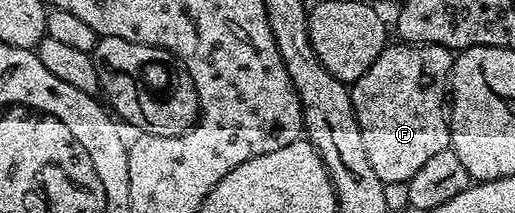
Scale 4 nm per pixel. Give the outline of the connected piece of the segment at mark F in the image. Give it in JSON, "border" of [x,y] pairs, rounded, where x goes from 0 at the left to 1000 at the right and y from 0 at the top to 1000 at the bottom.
{"border":[[[786,197],[759,202],[748,235],[734,258],[730,291],[715,310],[715,329],[695,376],[685,380],[680,413],[680,474],[687,502],[687,549],[699,592],[699,648],[707,648],[707,704],[715,723],[715,761],[722,761],[722,798],[730,798],[730,836],[738,836],[751,873],[786,869],[790,845],[839,742],[839,723],[854,723],[854,704],[874,695],[874,592],[870,577],[870,526],[862,493],[870,469],[870,380],[874,366],[874,310],[878,296],[876,230],[862,221],[860,207],[790,207]]]}

